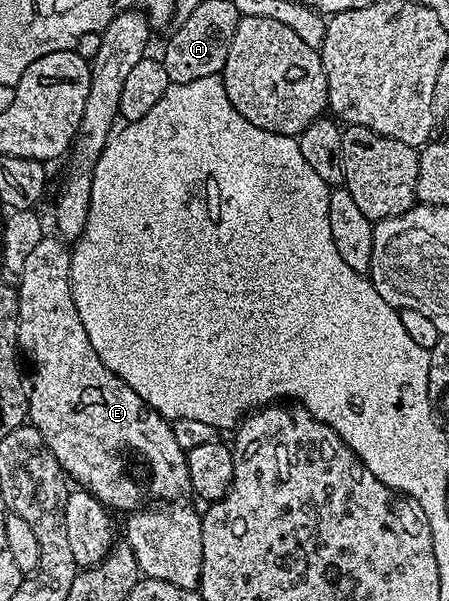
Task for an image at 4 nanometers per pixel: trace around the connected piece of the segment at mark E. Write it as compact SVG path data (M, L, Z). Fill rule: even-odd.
M46 237L38 241L37 247L30 252L26 269L22 269L18 277L20 300L16 342L19 350L23 354L25 351L32 362L32 379L30 375L28 387L31 426L42 433L65 476L113 512L131 513L157 501L175 500L176 491L189 490L188 456L178 441L174 441L172 423L146 405L146 401L142 401L142 397L138 397L138 393L122 381L122 377L110 373L110 369L102 365L102 357L94 353L94 345L90 345L90 337L86 337L82 317L78 317L78 309L74 309L72 282L68 280L71 264L69 244L59 237Z

